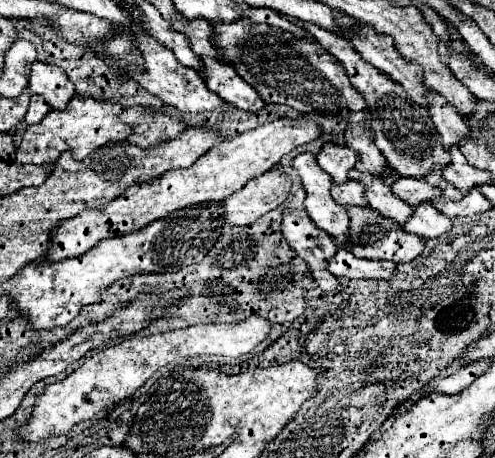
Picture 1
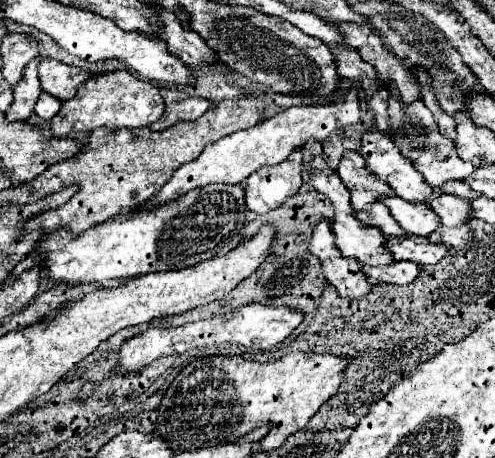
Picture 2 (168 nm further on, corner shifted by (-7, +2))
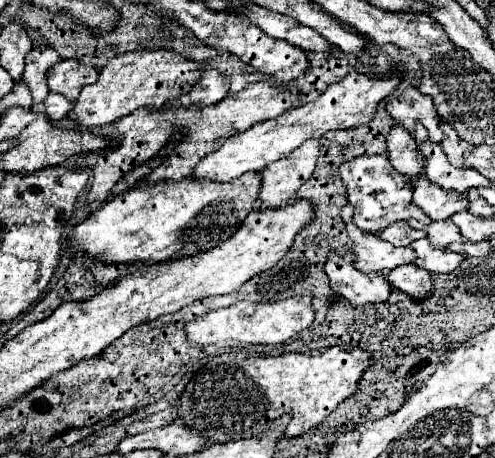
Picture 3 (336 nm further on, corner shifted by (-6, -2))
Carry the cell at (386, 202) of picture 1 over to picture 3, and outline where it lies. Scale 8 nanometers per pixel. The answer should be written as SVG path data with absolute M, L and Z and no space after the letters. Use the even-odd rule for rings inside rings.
M409 219L407 221L409 227L413 229L423 229L427 233L427 239L431 245L439 247L439 249L445 249L449 243L455 243L455 241L463 241L463 237L459 235L459 229L455 227L455 223L451 219L445 219L445 221L431 221L431 223L421 223L417 219Z

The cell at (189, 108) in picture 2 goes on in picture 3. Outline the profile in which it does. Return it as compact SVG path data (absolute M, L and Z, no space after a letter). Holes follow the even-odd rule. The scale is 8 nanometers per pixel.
M205 67L203 79L199 79L190 95L179 97L181 106L183 107L205 107L205 105L215 105L217 101L221 101L227 91L229 91L229 81L225 75L221 75L219 71L215 71L213 67Z

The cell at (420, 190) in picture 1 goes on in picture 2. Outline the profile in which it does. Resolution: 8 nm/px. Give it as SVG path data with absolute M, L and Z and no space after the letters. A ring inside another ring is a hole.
M444 193L428 205L436 211L436 215L440 215L442 225L446 225L446 227L460 227L472 219L470 201L466 201L462 197L454 197L454 195Z

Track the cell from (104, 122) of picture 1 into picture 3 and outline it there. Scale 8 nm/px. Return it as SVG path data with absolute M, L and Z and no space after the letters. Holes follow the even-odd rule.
M159 49L129 51L129 53L115 55L99 71L99 79L93 85L81 89L81 95L75 101L75 107L71 109L67 119L87 129L87 127L101 127L101 125L115 123L117 119L131 115L141 107L161 109L169 101L189 93L191 85L201 77L201 71L203 65Z

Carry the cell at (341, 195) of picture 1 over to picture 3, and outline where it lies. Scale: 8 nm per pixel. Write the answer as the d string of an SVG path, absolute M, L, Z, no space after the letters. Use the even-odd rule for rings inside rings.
M397 221L397 223L391 223L385 229L377 231L377 237L379 239L385 239L385 241L389 241L393 245L409 245L411 241L421 239L423 237L423 231L411 229L405 221Z

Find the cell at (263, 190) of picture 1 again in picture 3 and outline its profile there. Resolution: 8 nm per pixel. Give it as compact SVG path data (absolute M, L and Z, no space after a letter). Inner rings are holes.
M311 139L297 147L287 159L271 163L261 173L259 201L263 209L279 209L289 205L297 189L311 177L319 157L319 141Z

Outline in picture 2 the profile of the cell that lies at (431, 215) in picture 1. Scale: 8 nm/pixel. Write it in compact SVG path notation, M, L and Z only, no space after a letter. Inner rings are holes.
M468 225L456 227L456 229L440 227L438 231L434 231L428 237L428 241L432 241L432 243L444 243L444 245L456 247L456 249L464 249L468 245L468 241L472 241L472 231L468 229Z

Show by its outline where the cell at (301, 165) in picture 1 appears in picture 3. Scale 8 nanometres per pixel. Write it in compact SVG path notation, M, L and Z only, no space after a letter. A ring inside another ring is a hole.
M347 203L341 209L341 219L347 227L347 233L353 243L353 253L355 253L355 267L363 273L381 273L381 271L391 271L399 265L413 263L415 253L411 247L395 247L383 239L379 239L373 233L367 233L359 229L353 223L353 207Z

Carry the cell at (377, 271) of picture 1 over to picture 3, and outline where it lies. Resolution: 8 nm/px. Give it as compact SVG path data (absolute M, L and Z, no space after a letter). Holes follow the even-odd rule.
M409 263L409 265L401 265L401 267L395 267L393 271L387 271L387 273L381 273L389 285L393 289L399 289L415 299L423 299L431 293L431 273L429 271L423 271L421 267Z

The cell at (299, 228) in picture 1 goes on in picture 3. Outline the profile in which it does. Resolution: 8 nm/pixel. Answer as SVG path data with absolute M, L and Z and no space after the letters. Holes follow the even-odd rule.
M329 253L325 273L331 281L331 289L345 297L351 305L383 303L391 293L391 285L377 273L357 271L353 267L353 259L355 255L351 253Z

